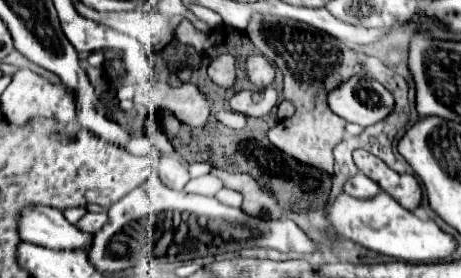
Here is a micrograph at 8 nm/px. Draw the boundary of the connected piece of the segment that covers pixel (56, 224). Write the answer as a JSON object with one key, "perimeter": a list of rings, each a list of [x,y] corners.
{"perimeter":[[[29,206],[23,210],[19,222],[19,236],[23,242],[39,244],[53,250],[71,250],[71,248],[91,248],[89,232],[79,230],[71,224],[63,212],[47,206]]]}

